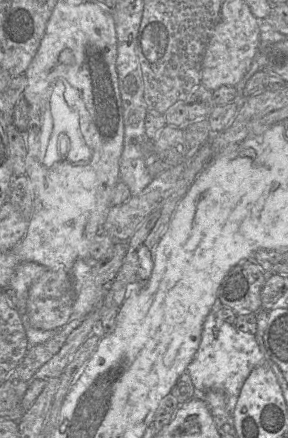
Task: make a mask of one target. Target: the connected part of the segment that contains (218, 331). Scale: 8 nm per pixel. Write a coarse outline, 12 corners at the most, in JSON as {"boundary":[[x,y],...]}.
{"boundary":[[217,299],[186,371],[233,413],[245,380],[268,359],[255,335],[223,320]]}

